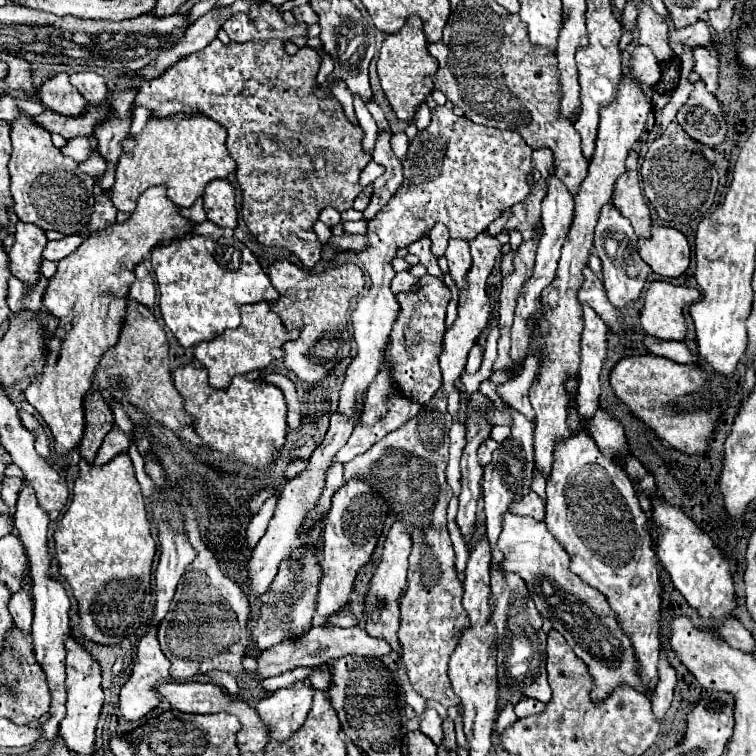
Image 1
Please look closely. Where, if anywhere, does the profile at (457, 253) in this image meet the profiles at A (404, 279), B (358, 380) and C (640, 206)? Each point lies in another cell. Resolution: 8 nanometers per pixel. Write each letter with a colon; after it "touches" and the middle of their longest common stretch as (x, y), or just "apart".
A: apart
B: touches (460, 239)
C: apart

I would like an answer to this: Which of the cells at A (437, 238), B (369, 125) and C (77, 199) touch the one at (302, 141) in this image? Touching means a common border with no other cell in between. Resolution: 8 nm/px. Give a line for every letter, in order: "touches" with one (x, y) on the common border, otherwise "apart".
A: apart
B: touches (363, 138)
C: touches (41, 125)

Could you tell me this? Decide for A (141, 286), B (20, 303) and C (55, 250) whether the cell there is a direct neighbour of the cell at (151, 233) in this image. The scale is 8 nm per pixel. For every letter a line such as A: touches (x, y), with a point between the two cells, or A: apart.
A: touches (133, 277)
B: touches (43, 294)
C: touches (72, 251)

